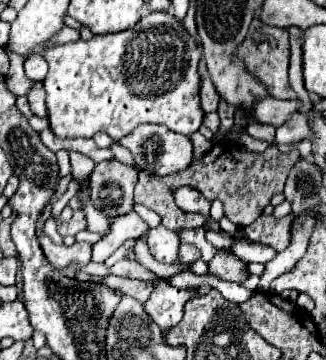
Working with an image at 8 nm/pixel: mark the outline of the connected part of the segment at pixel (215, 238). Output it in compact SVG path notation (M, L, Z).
M209 230L205 233L206 239L215 247L219 249L231 249L232 236L226 232L215 232Z

